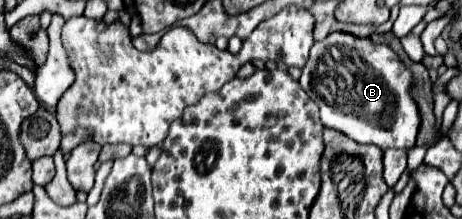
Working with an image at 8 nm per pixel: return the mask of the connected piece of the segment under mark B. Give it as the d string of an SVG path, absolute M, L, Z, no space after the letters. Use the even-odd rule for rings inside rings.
M334 31L326 41L314 43L298 83L320 107L320 121L324 127L334 127L358 143L374 143L382 149L414 147L420 115L410 97L412 73L400 63L390 47L378 45L368 37ZM330 53L350 53L352 65L338 65L336 55Z

